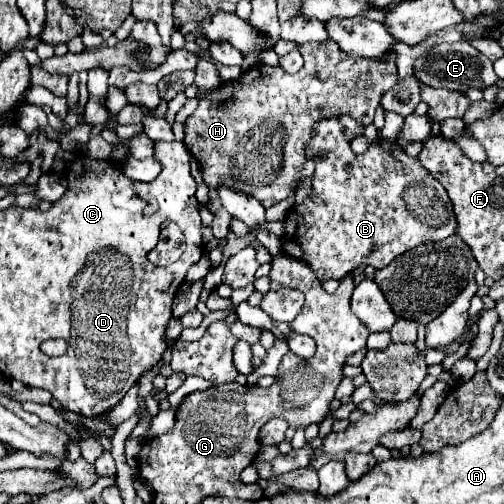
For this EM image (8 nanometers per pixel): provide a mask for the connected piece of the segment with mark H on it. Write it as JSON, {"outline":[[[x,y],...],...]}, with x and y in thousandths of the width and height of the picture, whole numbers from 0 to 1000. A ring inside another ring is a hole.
{"outline":[[[659,77],[643,81],[643,85],[603,85],[599,89],[599,113],[603,113],[603,133],[587,145],[587,149],[575,149],[567,145],[560,133],[536,133],[536,129],[524,129],[524,125],[512,125],[504,133],[496,133],[476,157],[468,161],[452,161],[452,165],[440,165],[437,173],[421,177],[421,181],[393,181],[393,216],[369,236],[365,252],[369,252],[369,288],[377,296],[377,304],[385,304],[385,312],[393,315],[397,331],[401,331],[401,351],[405,351],[405,363],[413,371],[456,371],[456,375],[480,375],[480,379],[496,379],[504,387],[516,387],[516,395],[524,395],[528,387],[528,375],[532,375],[532,403],[540,407],[540,399],[560,399],[560,395],[571,395],[583,387],[583,379],[591,375],[591,339],[595,331],[607,323],[607,312],[603,312],[603,284],[611,284],[611,268],[619,268],[619,252],[627,248],[627,236],[647,236],[647,232],[667,232],[667,228],[698,228],[698,236],[706,236],[706,244],[714,248],[730,248],[738,244],[742,236],[742,220],[746,212],[754,208],[754,196],[758,188],[778,177],[788,165],[788,133],[786,133],[786,101],[778,97],[778,109],[770,109],[770,117],[762,117],[766,125],[738,125],[734,117],[698,117],[694,109],[683,109],[683,101],[675,101],[667,93],[667,85],[659,85]]]}

